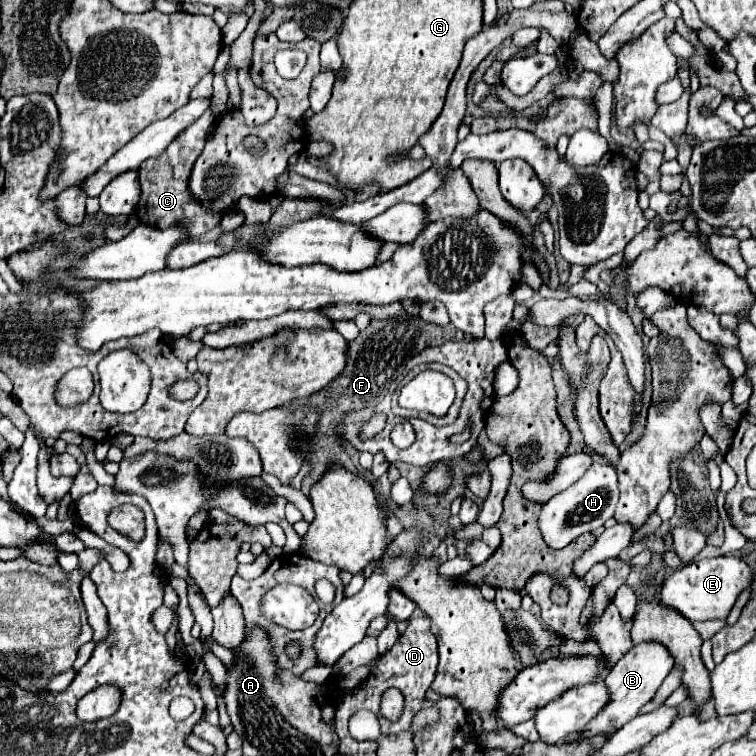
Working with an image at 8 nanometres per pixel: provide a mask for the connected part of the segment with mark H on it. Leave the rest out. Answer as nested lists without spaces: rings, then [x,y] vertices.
[[[593,464],[583,478],[571,484],[567,490],[555,494],[541,510],[539,528],[543,540],[551,548],[563,548],[573,542],[577,536],[585,532],[593,532],[603,528],[603,524],[613,518],[615,506],[619,502],[619,484],[617,484],[617,468],[613,464]]]

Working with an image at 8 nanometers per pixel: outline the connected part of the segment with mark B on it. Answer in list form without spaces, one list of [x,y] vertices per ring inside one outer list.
[[[639,642],[635,644],[607,674],[605,684],[609,686],[609,694],[613,694],[613,702],[597,714],[589,726],[585,726],[583,736],[595,736],[595,734],[613,734],[617,732],[623,724],[627,724],[631,718],[639,714],[639,710],[655,696],[657,688],[673,668],[673,656],[661,642]]]

